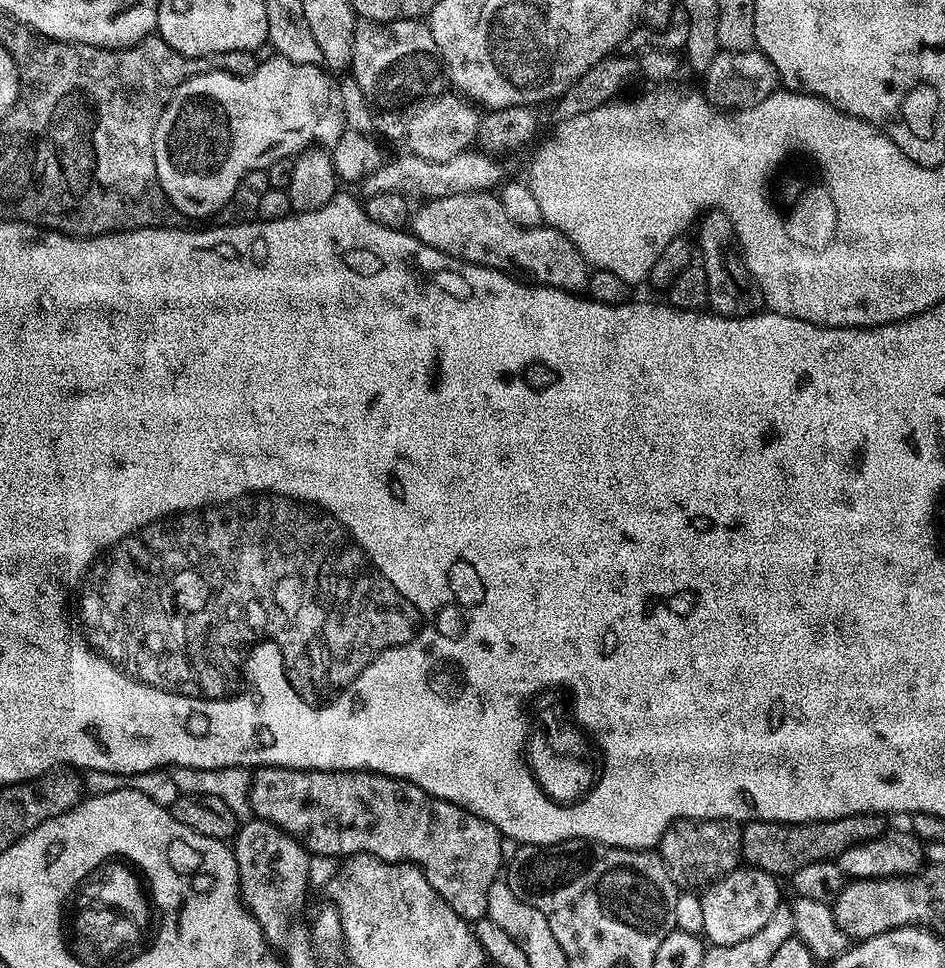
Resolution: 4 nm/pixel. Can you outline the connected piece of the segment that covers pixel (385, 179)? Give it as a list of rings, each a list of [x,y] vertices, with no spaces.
[[[469,150],[462,154],[454,154],[454,158],[446,162],[430,162],[426,158],[418,158],[411,154],[403,155],[398,160],[389,159],[381,164],[377,172],[370,174],[370,178],[362,181],[362,188],[365,188],[368,196],[379,192],[403,192],[413,197],[414,195],[424,196],[420,198],[430,201],[450,198],[454,194],[492,192],[501,183],[498,164],[500,162],[482,150]]]

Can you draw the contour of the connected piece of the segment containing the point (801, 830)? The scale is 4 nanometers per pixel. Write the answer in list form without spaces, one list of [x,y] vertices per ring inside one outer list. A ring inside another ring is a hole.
[[[859,812],[833,820],[811,820],[805,824],[783,824],[777,820],[749,820],[740,829],[743,863],[750,868],[766,870],[777,878],[791,877],[794,870],[810,866],[810,862],[839,861],[846,850],[884,835],[885,817],[874,812]]]

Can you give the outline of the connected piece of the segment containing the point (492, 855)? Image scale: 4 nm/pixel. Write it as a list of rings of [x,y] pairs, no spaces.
[[[267,766],[251,773],[249,802],[253,817],[290,833],[309,853],[347,858],[365,852],[391,864],[415,864],[423,870],[430,886],[434,886],[434,890],[448,903],[450,910],[454,910],[454,914],[469,922],[485,919],[488,915],[486,894],[490,894],[490,886],[502,872],[502,837],[489,820],[478,818],[475,812],[466,811],[461,804],[434,798],[409,780],[383,776],[381,772],[331,772],[313,768]]]

